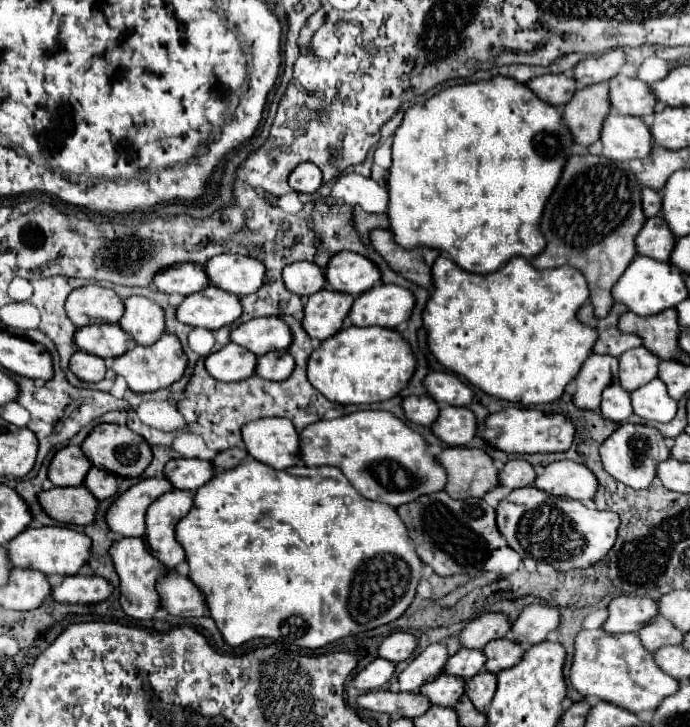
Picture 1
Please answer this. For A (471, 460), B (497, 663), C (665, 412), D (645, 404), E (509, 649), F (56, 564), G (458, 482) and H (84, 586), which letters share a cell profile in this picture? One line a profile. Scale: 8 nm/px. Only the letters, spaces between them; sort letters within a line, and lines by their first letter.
A G
B E
C D
F
H

